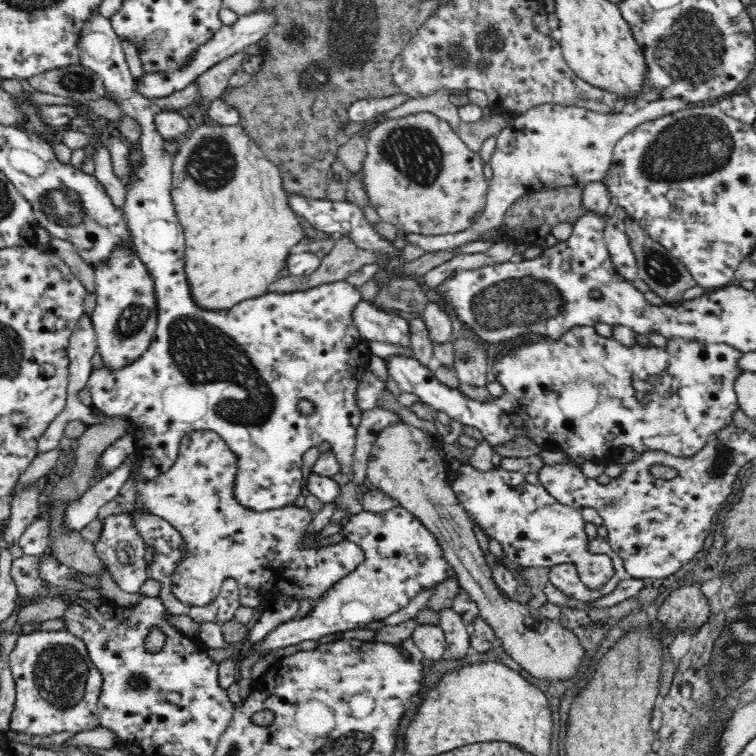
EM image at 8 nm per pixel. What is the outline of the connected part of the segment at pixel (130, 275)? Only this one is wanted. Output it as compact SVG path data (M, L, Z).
M122 243L113 250L111 257L108 257L105 263L100 261L95 266L94 274L96 306L90 317L96 331L97 351L110 371L121 370L140 358L155 338L157 302L154 294L154 281L140 257L130 247L124 247Z

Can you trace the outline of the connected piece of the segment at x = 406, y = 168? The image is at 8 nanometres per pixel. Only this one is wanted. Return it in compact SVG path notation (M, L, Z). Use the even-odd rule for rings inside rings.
M431 112L406 114L402 118L387 118L368 132L367 156L363 163L362 181L373 207L381 220L396 226L406 234L427 237L464 232L475 224L482 223L482 212L486 206L488 180L479 154L470 150L457 131Z

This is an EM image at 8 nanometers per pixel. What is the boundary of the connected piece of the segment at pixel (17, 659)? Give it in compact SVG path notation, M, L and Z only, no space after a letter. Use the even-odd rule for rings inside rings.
M36 630L18 635L17 640L9 654L16 691L9 728L32 736L98 728L101 722L97 702L103 676L89 657L84 642L67 630Z

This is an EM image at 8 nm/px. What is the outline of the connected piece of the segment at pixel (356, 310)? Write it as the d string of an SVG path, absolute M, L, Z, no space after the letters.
M361 300L352 308L352 321L368 342L388 342L402 348L410 346L410 327L406 315L382 311L372 302Z

